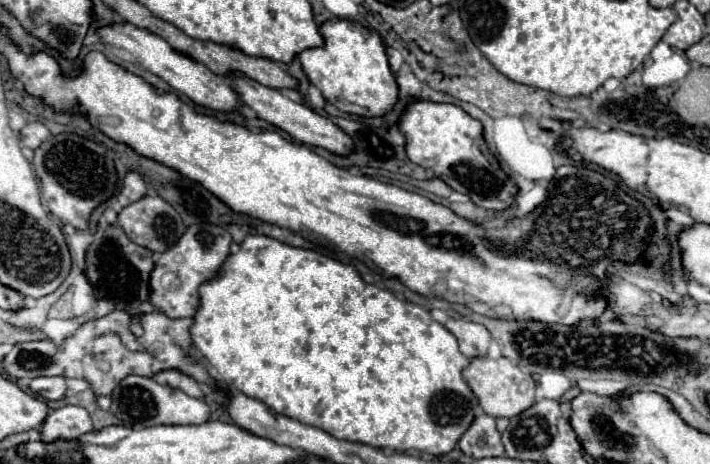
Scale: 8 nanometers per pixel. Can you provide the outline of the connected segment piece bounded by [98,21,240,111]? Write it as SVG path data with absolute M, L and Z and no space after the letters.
M114 21L112 25L100 27L98 37L104 43L108 43L108 45L112 45L116 49L124 49L124 51L132 53L134 59L146 71L150 71L150 73L158 75L160 79L164 79L166 83L170 83L176 91L184 93L196 105L202 105L202 107L208 107L208 109L214 109L214 111L228 111L228 109L234 109L240 103L238 95L234 93L234 89L226 81L226 77L220 77L220 75L212 73L208 67L204 67L198 61L192 61L188 55L182 55L180 51L172 49L162 37L158 37L156 33L152 33L148 29L128 25L126 21Z

